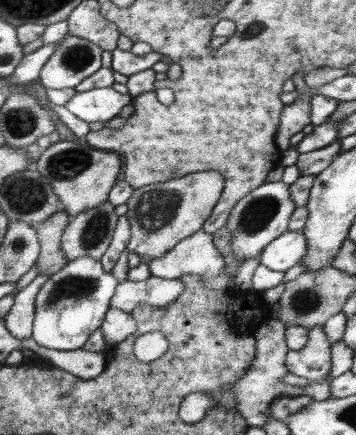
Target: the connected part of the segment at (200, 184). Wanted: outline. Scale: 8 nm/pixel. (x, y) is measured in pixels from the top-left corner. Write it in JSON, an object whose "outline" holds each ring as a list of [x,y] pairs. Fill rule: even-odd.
{"outline":[[[197,171],[181,178],[135,189],[126,203],[129,209],[125,217],[131,229],[131,239],[126,249],[137,253],[142,261],[163,257],[179,241],[202,229],[219,202],[223,189],[222,176],[213,171]]]}

